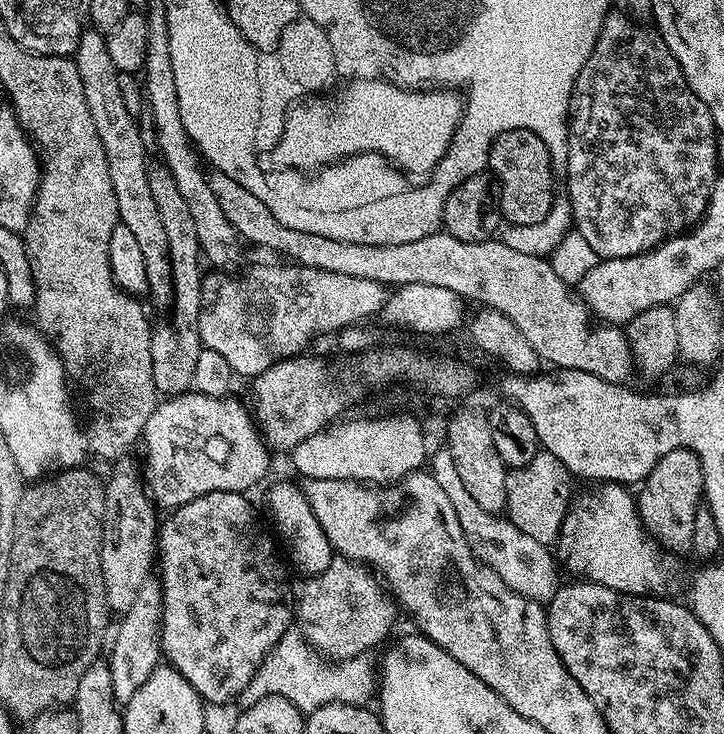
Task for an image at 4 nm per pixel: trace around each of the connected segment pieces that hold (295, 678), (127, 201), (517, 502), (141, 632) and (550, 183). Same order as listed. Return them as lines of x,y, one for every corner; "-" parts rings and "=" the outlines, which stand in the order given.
289,630
265,655
254,678
244,687
238,700
249,706
266,698
267,695
281,695
289,699
304,714
326,704
358,704
361,706
373,699
378,688
378,676
374,671
374,660
368,654
357,654
329,662
321,656
299,631
=
95,30
81,32
74,59
78,78
82,78
82,94
86,94
90,118
94,118
94,130
98,130
102,150
106,150
106,166
110,169
110,186
114,186
114,199
118,201
120,223
126,226
126,230
133,232
142,250
142,262
146,262
147,295
152,295
156,304
171,305
172,275
170,254
166,246
166,230
162,227
162,218
158,214
154,194
150,194
150,169
148,158
144,154
144,140
140,137
139,126
136,125
138,120
126,110
122,100
122,91
118,86
120,73
110,62
105,33
=
540,449
535,461
524,468
515,468
506,472
506,518
530,538
544,545
553,545
560,536
561,524
572,501
570,482
572,475
562,466
554,454
=
150,578
142,582
142,590
138,590
138,598
134,598
134,606
119,617
120,625
116,628
116,637
111,637
107,649
106,663
110,670
110,682
114,682
114,698
117,705
123,706
134,696
138,686
146,682
162,660
160,651
160,623
162,622
162,594
160,581
=
506,130
492,139
487,171
500,184
500,214
509,225
530,226
542,222
542,218
550,214
552,203
558,199
552,153
541,138
528,136
523,130

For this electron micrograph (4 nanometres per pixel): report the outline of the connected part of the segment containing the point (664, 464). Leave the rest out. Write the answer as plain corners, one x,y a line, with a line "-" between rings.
672,448
657,460
660,461
649,470
640,492
635,493
636,509
648,535
661,549
672,554
687,553
694,538
694,518
702,507
704,494
700,459
689,448

